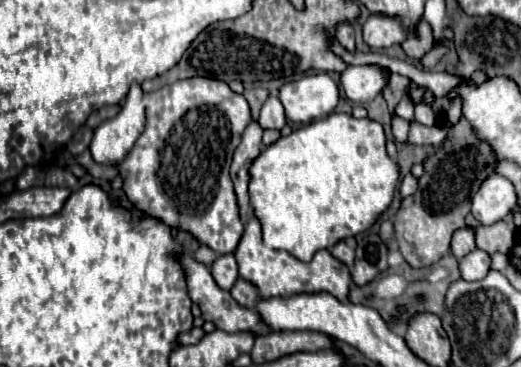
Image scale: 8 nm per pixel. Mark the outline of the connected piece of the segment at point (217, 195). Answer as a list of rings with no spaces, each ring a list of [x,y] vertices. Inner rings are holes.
[[[190,77],[144,93],[144,107],[146,127],[128,155],[116,163],[128,201],[138,211],[162,221],[164,225],[192,233],[202,245],[208,245],[218,255],[234,253],[244,225],[240,221],[238,201],[228,171],[234,149],[238,147],[240,137],[252,119],[248,101],[244,95],[234,93],[224,81],[212,81],[210,77]]]

